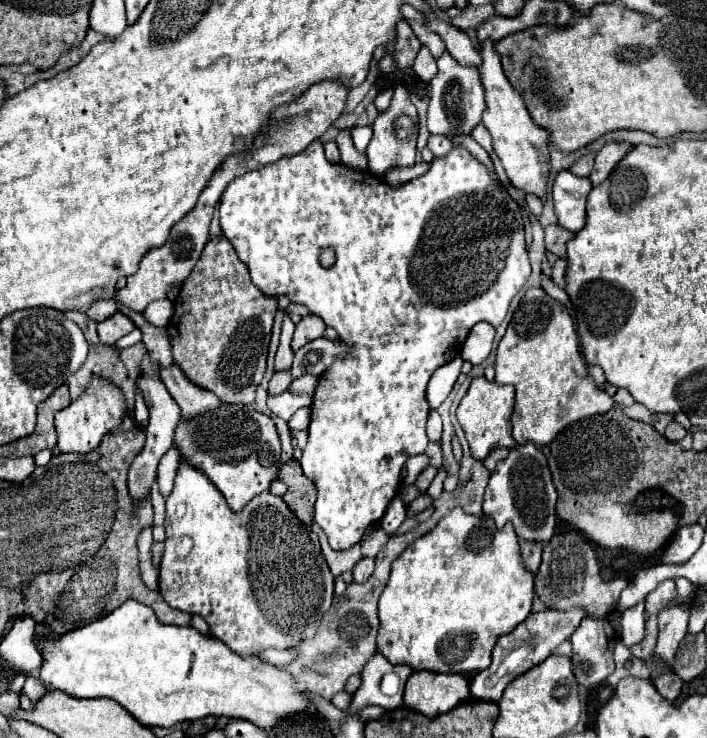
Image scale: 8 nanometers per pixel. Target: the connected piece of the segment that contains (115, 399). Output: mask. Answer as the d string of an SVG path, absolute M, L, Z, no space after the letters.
M94 378L94 382L90 382L86 392L78 400L74 400L68 408L64 408L54 416L54 426L58 434L58 444L56 444L58 452L88 454L96 450L104 434L112 432L120 424L124 414L126 414L126 404L122 392L110 386L110 382L102 382L102 378Z

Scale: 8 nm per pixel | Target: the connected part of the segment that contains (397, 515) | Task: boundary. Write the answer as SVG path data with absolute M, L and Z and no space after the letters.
M398 496L398 498L388 506L388 512L384 514L380 526L382 526L382 530L384 530L388 536L392 536L392 534L400 528L400 524L404 522L404 518L406 518L406 506L404 506L404 502L402 502L400 496Z

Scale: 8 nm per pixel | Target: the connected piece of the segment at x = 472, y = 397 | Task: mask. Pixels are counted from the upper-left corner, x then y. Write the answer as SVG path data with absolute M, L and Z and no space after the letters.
M478 376L472 380L466 396L462 398L456 410L456 418L466 434L470 452L476 460L484 460L496 448L514 446L512 426L510 426L512 406L514 406L514 386L500 386L496 382L488 382L484 376Z

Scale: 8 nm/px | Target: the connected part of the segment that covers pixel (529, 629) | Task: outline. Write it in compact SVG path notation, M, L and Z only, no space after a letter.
M546 608L542 612L532 612L524 622L520 622L510 634L502 636L496 646L494 646L494 652L492 652L492 664L478 672L472 682L470 682L470 688L472 688L472 696L474 698L480 698L480 700L488 700L488 702L498 702L504 688L514 680L518 678L520 674L524 674L526 670L530 670L532 666L540 664L542 660L546 660L552 650L556 646L560 646L562 642L566 642L572 632L578 628L580 620L584 618L586 614L582 614L582 610L568 610L568 612L560 612L560 610L552 610L552 608Z

